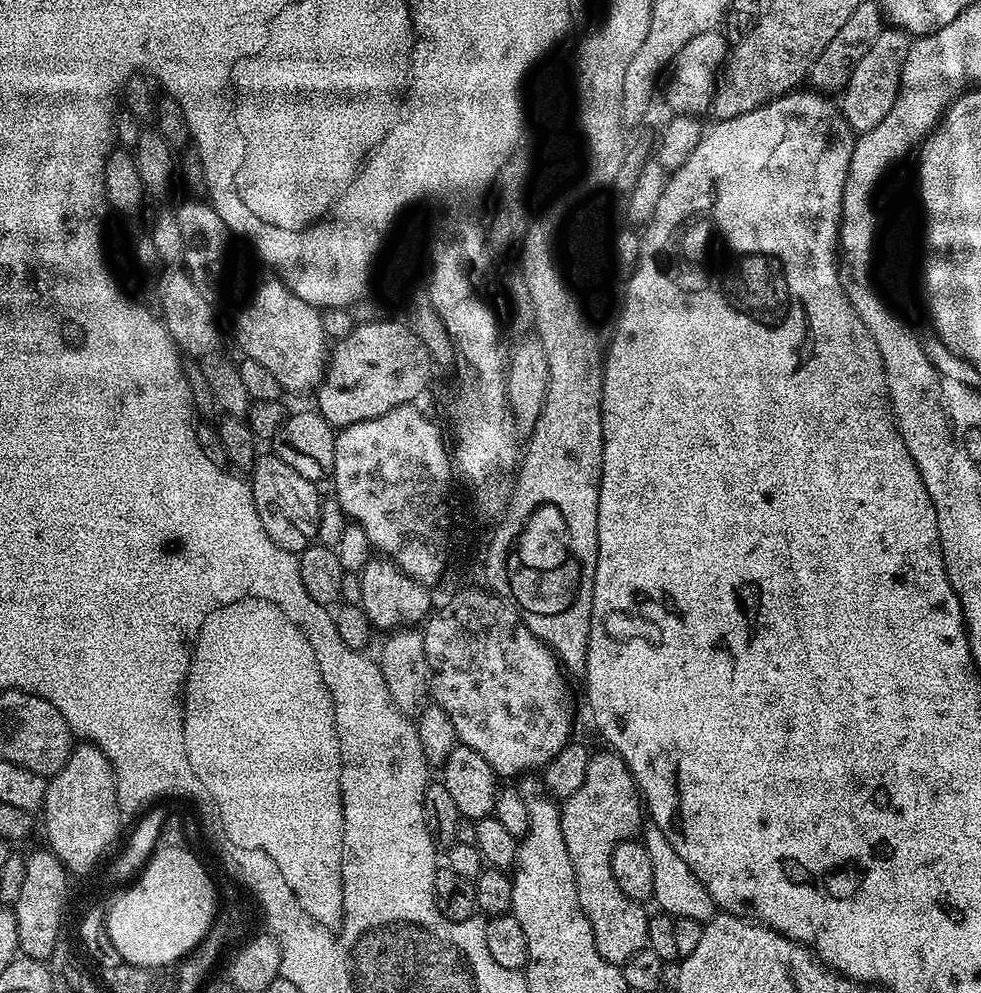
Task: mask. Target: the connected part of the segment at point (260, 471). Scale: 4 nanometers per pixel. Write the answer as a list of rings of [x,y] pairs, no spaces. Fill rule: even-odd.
[[[274,454],[261,455],[250,469],[250,487],[266,534],[270,534],[272,541],[282,546],[282,550],[300,554],[317,539],[322,495],[316,489],[319,487],[302,478],[294,466],[286,466],[286,462]]]

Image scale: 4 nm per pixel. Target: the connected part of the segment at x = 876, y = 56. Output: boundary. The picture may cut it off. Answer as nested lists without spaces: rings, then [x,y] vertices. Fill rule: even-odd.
[[[885,26],[881,28],[870,50],[862,54],[858,66],[854,66],[854,74],[850,74],[850,82],[838,100],[838,107],[844,113],[844,121],[853,133],[874,130],[874,126],[878,126],[878,122],[882,122],[882,118],[890,114],[890,106],[894,106],[900,89],[902,54],[908,51],[909,43],[910,37],[907,32],[900,28]]]

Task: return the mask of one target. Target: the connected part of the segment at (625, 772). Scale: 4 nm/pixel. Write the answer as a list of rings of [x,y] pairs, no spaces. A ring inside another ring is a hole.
[[[611,750],[603,751],[597,756],[589,755],[582,786],[559,805],[560,821],[562,838],[566,838],[566,850],[574,866],[578,902],[594,930],[598,954],[606,962],[623,966],[646,947],[650,912],[641,901],[622,894],[618,882],[614,882],[614,870],[610,870],[610,858],[614,846],[633,839],[641,831],[642,793],[624,759]]]

